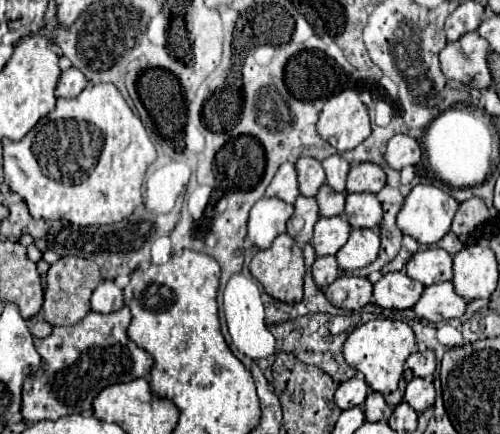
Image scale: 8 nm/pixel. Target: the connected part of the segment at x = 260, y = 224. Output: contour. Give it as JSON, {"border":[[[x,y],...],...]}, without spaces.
{"border":[[[262,197],[250,211],[248,239],[258,249],[268,249],[272,241],[286,233],[288,217],[292,217],[294,205],[280,201],[278,197]]]}

